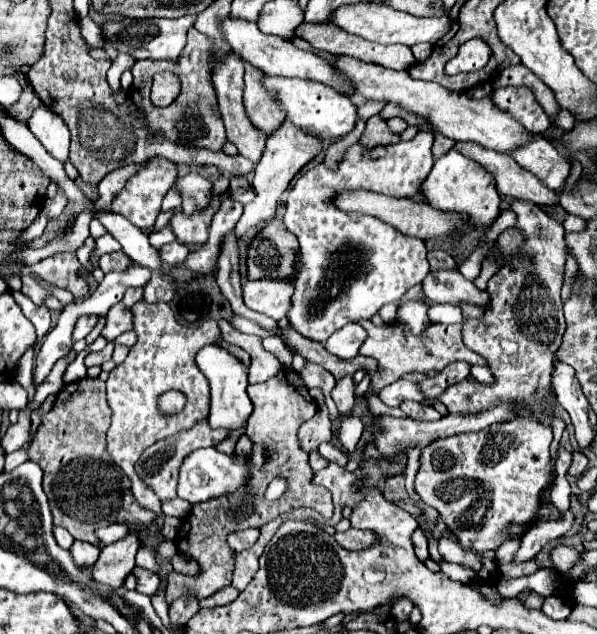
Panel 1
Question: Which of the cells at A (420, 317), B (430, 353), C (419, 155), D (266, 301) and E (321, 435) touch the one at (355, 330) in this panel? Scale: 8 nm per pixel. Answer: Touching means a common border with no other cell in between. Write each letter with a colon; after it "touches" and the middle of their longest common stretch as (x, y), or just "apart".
A: apart
B: touches (365, 337)
C: touches (339, 328)
D: apart
E: apart

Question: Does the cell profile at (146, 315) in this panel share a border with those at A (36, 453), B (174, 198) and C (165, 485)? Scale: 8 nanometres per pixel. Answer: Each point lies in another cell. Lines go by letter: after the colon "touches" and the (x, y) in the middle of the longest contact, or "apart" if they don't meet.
A: touches (116, 462)
B: apart
C: touches (153, 444)

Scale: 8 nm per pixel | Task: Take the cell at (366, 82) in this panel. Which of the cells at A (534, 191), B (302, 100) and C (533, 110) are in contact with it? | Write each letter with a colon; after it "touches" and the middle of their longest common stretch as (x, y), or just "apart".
A: touches (484, 147)
B: touches (353, 103)
C: touches (511, 115)

